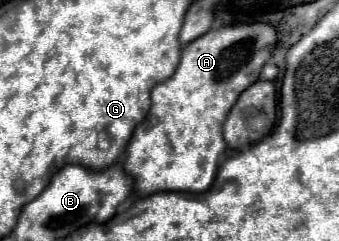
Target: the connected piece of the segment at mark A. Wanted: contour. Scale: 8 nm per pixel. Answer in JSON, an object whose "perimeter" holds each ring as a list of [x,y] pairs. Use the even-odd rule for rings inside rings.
{"perimeter":[[[235,22],[229,26],[219,26],[215,30],[209,30],[207,34],[199,36],[197,40],[189,42],[183,48],[181,62],[175,74],[153,88],[151,110],[147,118],[135,128],[133,138],[127,146],[127,158],[123,162],[123,168],[127,170],[127,174],[135,178],[135,190],[141,196],[163,192],[163,190],[203,192],[207,190],[207,186],[211,186],[217,172],[217,158],[227,148],[223,138],[223,122],[231,106],[237,102],[239,94],[247,86],[259,80],[261,68],[271,58],[275,46],[277,46],[277,30],[273,24]]]}

